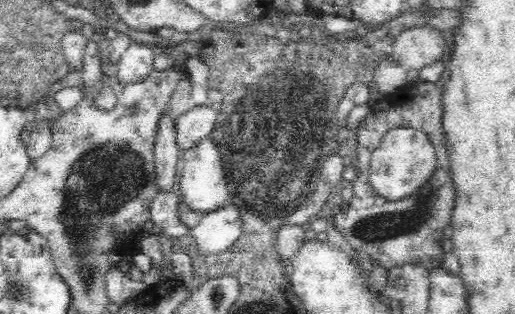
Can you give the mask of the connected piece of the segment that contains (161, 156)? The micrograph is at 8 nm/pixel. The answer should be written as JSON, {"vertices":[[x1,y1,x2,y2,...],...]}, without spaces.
{"vertices":[[172,107,164,108,160,113,156,129,155,167,157,186,165,189,177,188,177,165,180,161,180,149,176,144,176,121]]}

